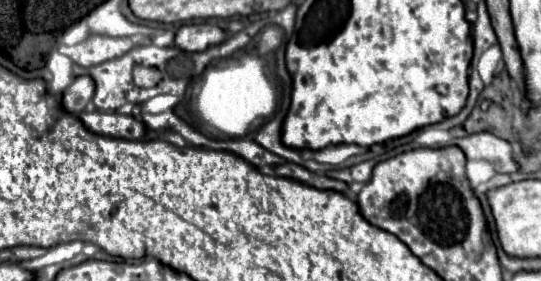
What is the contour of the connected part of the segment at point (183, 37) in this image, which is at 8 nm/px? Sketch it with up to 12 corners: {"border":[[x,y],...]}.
{"border":[[212,24],[182,26],[174,46],[186,52],[202,52],[226,38]]}

